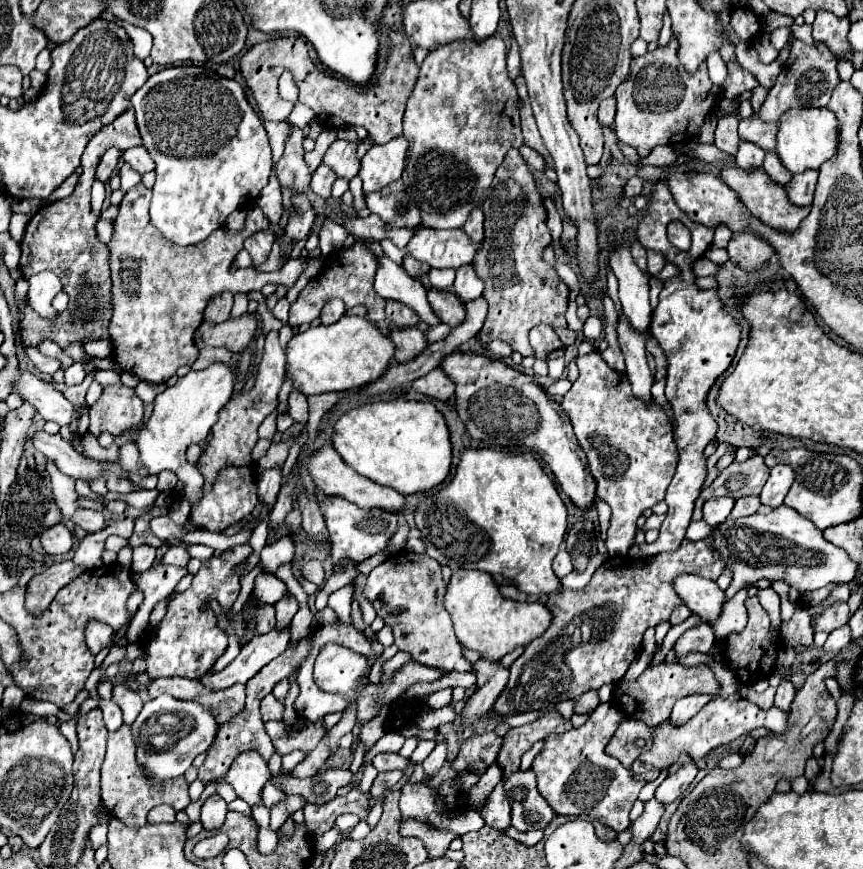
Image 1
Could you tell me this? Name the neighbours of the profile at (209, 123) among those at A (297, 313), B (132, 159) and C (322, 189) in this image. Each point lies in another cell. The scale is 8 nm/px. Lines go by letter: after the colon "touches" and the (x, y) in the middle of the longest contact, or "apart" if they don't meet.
A: apart
B: touches (150, 156)
C: apart

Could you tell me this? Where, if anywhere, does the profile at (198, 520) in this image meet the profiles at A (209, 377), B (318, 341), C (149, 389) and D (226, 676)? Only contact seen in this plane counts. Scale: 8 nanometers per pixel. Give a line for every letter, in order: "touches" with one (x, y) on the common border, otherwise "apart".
A: touches (202, 483)
B: touches (286, 362)
C: apart
D: apart

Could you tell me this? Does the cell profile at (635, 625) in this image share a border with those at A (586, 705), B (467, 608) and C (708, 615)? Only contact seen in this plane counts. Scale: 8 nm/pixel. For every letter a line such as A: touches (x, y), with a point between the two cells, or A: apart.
A: touches (584, 692)
B: touches (547, 626)
C: touches (688, 573)

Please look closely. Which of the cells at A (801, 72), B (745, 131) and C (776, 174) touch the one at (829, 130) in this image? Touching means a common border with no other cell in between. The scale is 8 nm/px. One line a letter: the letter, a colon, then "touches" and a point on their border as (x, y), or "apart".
A: touches (801, 107)
B: touches (775, 136)
C: touches (782, 162)

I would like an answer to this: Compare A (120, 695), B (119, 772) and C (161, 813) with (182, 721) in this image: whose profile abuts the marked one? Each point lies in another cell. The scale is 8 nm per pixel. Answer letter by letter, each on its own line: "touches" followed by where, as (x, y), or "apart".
A: touches (138, 713)
B: touches (141, 768)
C: apart

